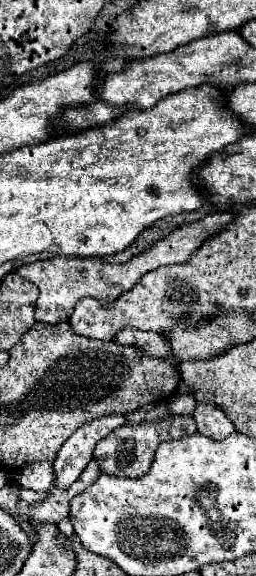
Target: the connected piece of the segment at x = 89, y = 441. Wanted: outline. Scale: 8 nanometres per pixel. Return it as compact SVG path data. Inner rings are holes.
M106 414L100 418L90 420L82 428L78 428L58 452L54 460L54 472L58 488L68 488L72 482L78 480L86 464L92 460L92 452L98 440L106 438L108 432L126 424L124 414Z

